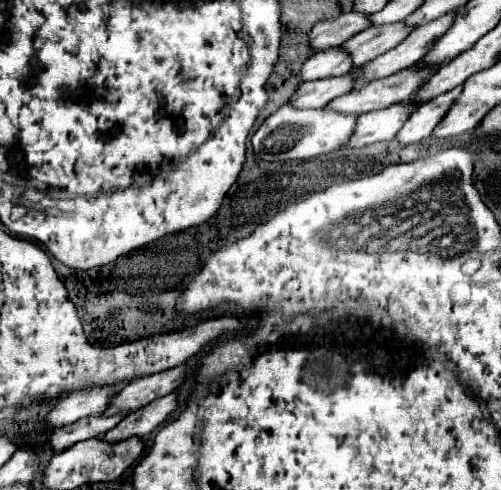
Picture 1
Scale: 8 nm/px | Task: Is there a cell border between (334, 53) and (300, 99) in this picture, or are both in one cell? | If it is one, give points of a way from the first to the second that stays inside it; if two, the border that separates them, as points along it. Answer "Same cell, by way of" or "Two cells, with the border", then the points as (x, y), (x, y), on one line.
Two cells, with the border (302, 83), (312, 82), (315, 80), (329, 79), (337, 76), (344, 76), (347, 72), (352, 71)

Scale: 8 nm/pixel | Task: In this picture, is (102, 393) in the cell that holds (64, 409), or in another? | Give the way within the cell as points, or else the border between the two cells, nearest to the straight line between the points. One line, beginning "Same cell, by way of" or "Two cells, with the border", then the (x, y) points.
Same cell, by way of (74, 410)

